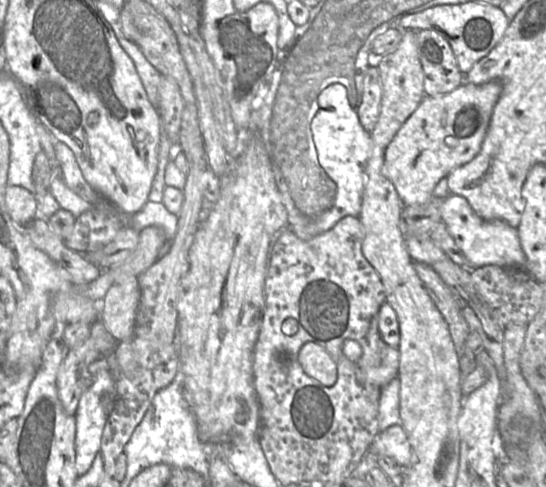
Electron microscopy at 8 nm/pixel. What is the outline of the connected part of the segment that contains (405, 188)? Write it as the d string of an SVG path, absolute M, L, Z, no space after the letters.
M498 80L483 84L464 82L448 94L425 96L387 146L383 173L394 185L402 202L400 229L405 238L415 235L428 235L435 224L442 222L441 206L444 198L433 196L433 190L440 180L445 179L454 169L470 162L478 154L502 89L503 85Z

